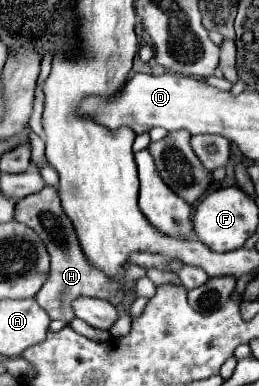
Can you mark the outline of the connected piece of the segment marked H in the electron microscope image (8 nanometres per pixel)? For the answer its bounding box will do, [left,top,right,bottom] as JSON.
[16,187,118,325]

